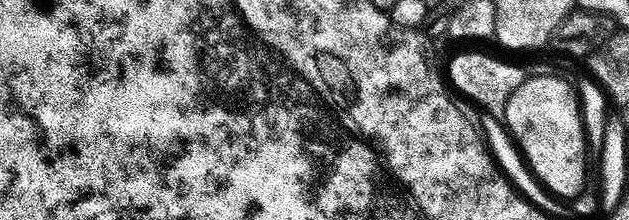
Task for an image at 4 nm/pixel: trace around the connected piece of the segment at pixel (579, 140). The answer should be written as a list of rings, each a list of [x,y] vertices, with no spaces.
[[[561,75],[527,76],[526,81],[512,91],[512,99],[508,99],[504,125],[531,172],[554,197],[572,198],[586,186],[587,141],[582,111],[575,86],[569,85]]]

